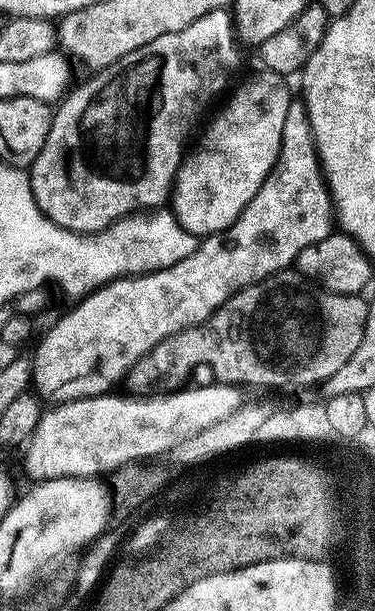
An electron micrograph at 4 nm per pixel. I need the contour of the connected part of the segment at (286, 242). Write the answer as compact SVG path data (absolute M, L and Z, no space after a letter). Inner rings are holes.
M301 100L291 101L284 116L284 136L276 164L270 175L260 184L256 196L248 200L240 216L227 230L205 235L199 241L192 256L184 256L180 264L158 270L154 274L139 274L129 278L118 278L101 286L85 298L75 301L74 306L46 335L32 353L30 379L32 390L39 399L57 404L75 402L81 398L96 398L105 395L114 381L129 371L137 358L142 358L160 340L207 322L229 298L245 286L256 284L273 274L283 273L298 261L300 252L316 240L324 240L332 232L332 203L322 164L318 161L318 150L314 147L314 133L308 120L306 104Z

